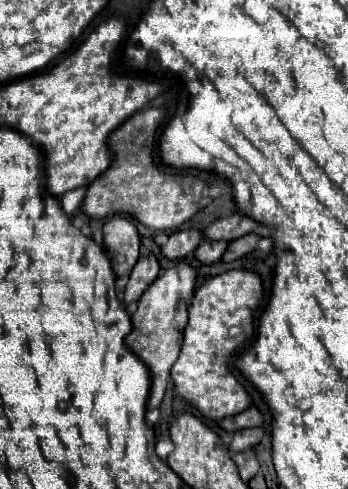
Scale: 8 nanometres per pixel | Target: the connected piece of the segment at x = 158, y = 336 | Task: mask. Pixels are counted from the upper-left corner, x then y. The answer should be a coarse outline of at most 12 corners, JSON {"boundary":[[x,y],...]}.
{"boundary":[[140,257],[124,289],[130,349],[164,397],[182,347],[198,271]]}

